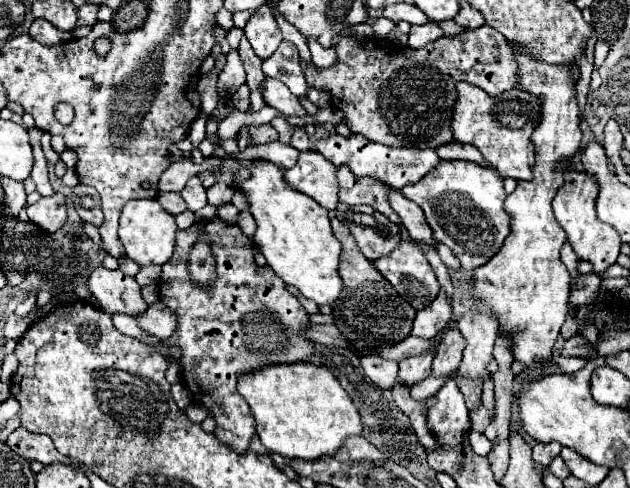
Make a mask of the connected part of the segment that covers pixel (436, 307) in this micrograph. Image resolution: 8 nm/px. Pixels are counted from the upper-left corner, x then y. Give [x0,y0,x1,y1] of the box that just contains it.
[411,289,453,337]

